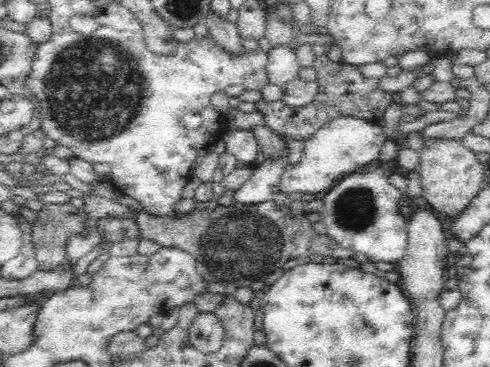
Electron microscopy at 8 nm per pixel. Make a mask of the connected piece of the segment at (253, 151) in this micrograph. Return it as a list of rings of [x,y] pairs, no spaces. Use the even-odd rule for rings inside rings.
[[[226,128],[219,136],[225,141],[226,152],[246,166],[255,166],[259,161],[257,139],[251,128]]]

